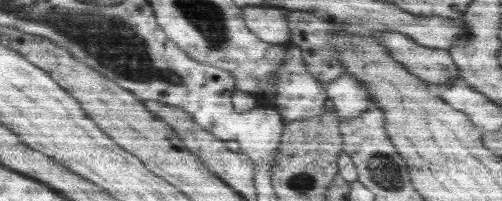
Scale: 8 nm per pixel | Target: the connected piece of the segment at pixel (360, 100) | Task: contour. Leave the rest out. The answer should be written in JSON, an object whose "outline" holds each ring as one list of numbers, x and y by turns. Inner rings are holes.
{"outline":[[351,75,334,79,327,85,328,99,334,103,338,117,355,119,371,107,370,95,365,91,366,85]]}

